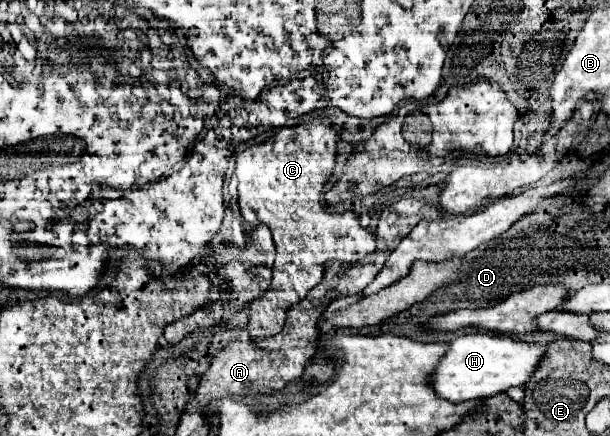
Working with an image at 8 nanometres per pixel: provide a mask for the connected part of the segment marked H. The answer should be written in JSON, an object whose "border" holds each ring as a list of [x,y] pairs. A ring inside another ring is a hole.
{"border":[[[464,334],[448,344],[448,352],[438,360],[430,376],[430,384],[440,398],[446,398],[452,404],[488,398],[512,386],[524,386],[544,352],[546,344],[514,342],[510,338],[490,334]]]}

